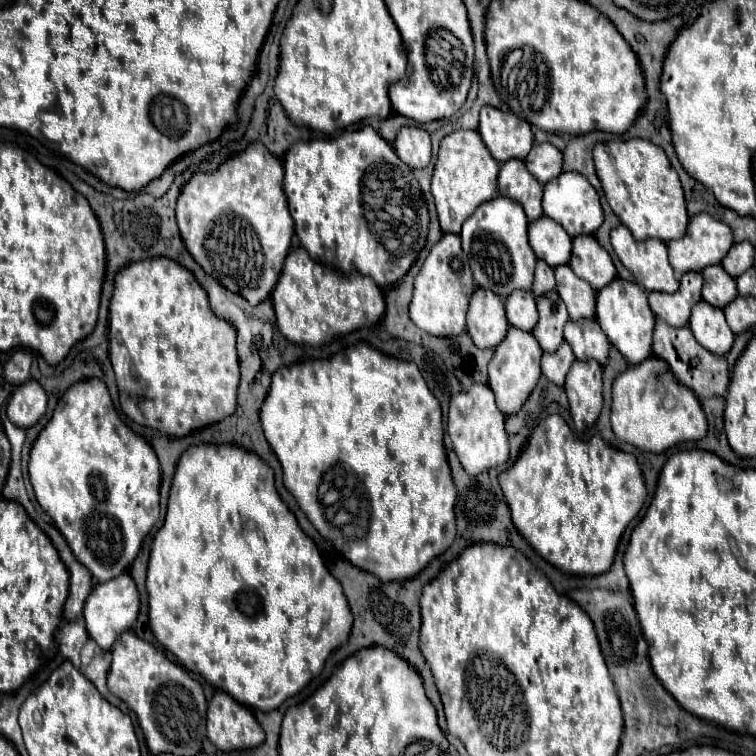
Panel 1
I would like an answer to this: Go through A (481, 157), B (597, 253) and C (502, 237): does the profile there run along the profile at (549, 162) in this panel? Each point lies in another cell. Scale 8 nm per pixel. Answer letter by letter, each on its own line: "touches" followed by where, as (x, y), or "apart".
A: apart
B: apart
C: apart

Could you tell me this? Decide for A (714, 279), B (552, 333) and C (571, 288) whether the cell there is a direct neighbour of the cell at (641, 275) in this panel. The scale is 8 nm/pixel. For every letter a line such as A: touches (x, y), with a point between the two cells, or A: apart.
A: apart
B: apart
C: apart

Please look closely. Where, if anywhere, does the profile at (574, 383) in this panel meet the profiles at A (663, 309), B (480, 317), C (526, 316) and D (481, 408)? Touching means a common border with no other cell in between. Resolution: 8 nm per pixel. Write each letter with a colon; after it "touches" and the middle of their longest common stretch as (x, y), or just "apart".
A: apart
B: apart
C: apart
D: apart

